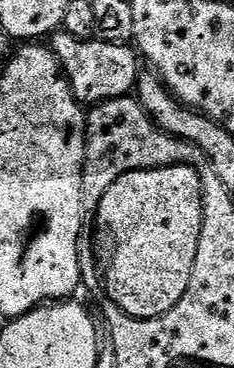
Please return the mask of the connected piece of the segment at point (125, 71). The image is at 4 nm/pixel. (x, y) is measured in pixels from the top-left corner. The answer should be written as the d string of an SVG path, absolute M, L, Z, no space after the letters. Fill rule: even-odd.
M61 29L52 36L51 50L61 63L61 69L69 81L73 96L82 105L124 99L137 86L139 55L132 46L123 43L102 43L96 37L76 39L71 37L71 33Z

